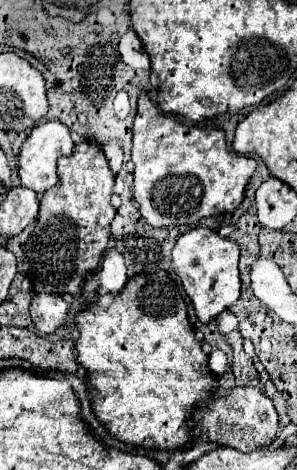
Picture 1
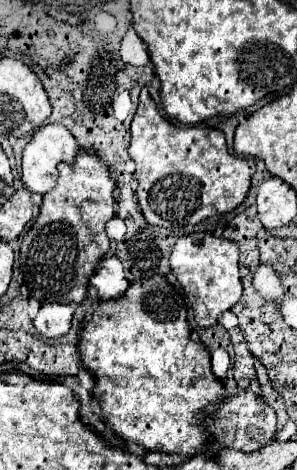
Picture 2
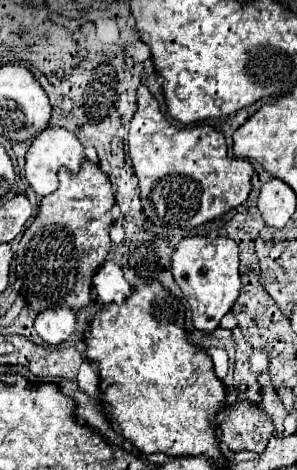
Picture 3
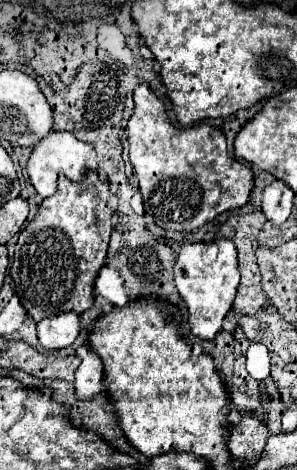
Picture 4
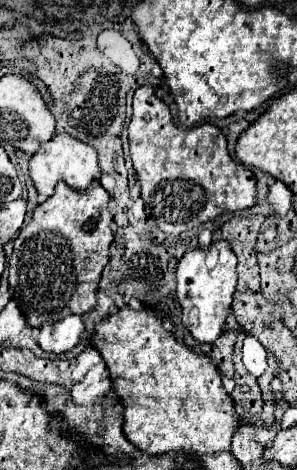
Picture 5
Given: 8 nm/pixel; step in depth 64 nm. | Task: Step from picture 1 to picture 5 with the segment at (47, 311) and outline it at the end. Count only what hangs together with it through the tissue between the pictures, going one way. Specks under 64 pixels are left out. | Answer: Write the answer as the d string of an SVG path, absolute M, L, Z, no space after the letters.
M72 314L66 316L64 320L58 320L56 324L44 324L44 328L40 328L38 344L44 352L60 354L72 350L78 344L82 332L84 332L82 318Z

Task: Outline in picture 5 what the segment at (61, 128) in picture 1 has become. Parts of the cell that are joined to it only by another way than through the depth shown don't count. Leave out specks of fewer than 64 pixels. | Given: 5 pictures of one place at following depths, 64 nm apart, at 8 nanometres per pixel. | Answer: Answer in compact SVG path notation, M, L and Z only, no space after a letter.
M66 132L56 134L52 140L44 142L40 146L40 150L30 158L30 178L32 178L38 194L42 194L42 196L52 196L54 186L60 180L64 180L68 186L72 186L76 190L88 188L92 180L100 178L100 166L98 166L96 150L90 144L84 144Z

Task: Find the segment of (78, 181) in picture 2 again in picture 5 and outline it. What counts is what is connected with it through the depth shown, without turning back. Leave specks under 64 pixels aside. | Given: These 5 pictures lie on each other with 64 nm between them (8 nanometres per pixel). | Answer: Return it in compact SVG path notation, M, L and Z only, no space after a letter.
M60 182L54 196L36 206L30 224L20 230L18 238L14 240L14 254L8 264L8 282L12 298L16 300L30 326L40 328L44 322L56 322L68 314L86 314L96 306L100 274L108 264L108 248L114 240L110 230L112 214L108 212L108 200L110 194L102 188L100 182L92 182L86 190L74 190Z

